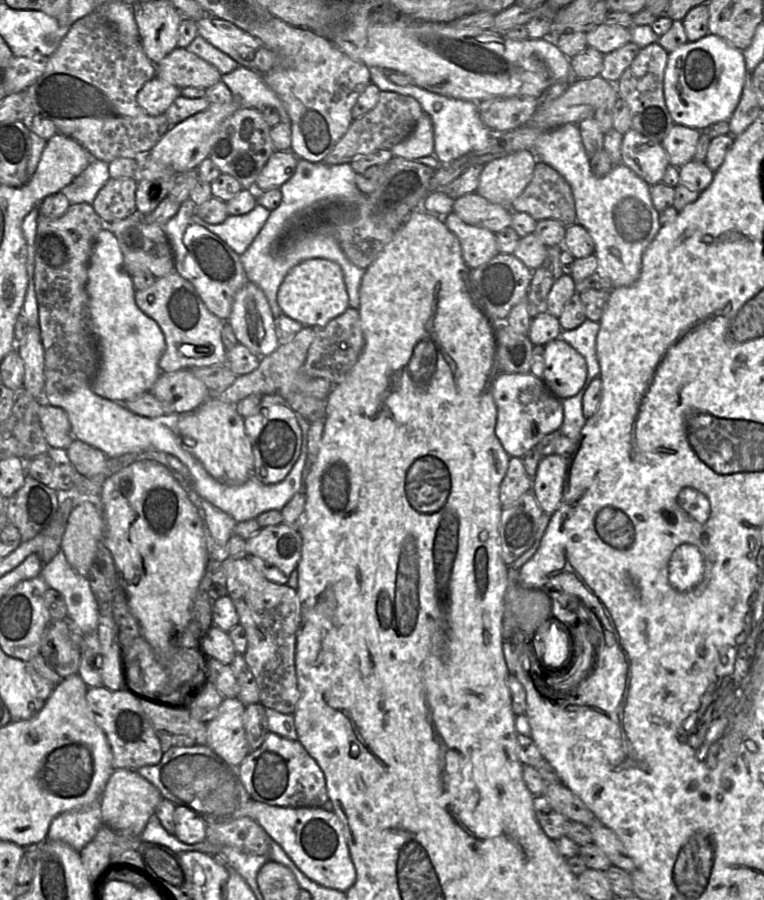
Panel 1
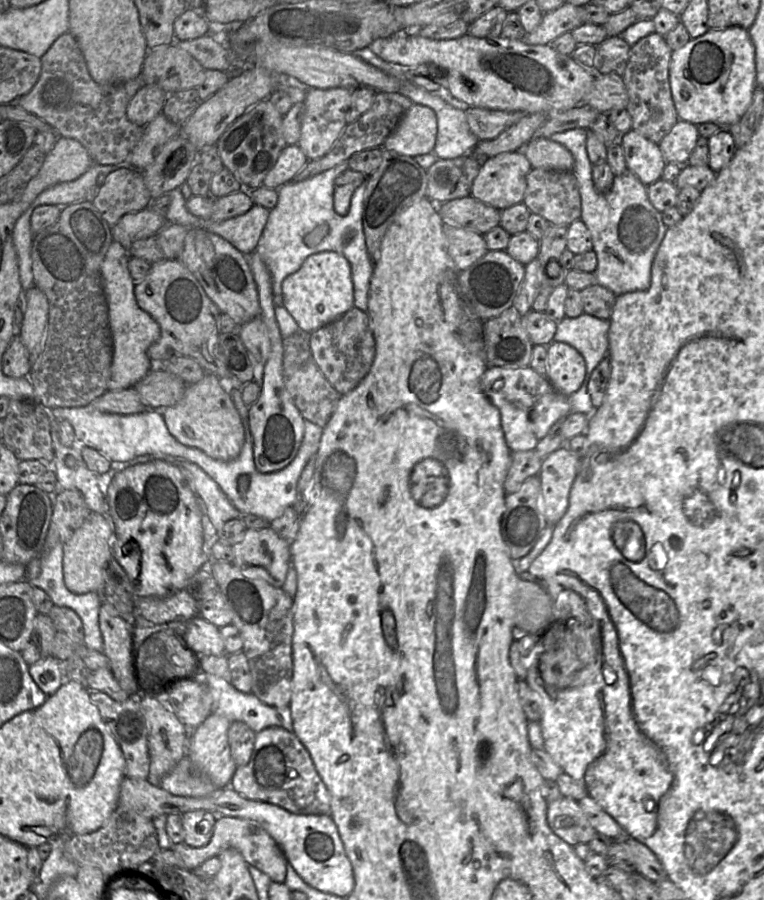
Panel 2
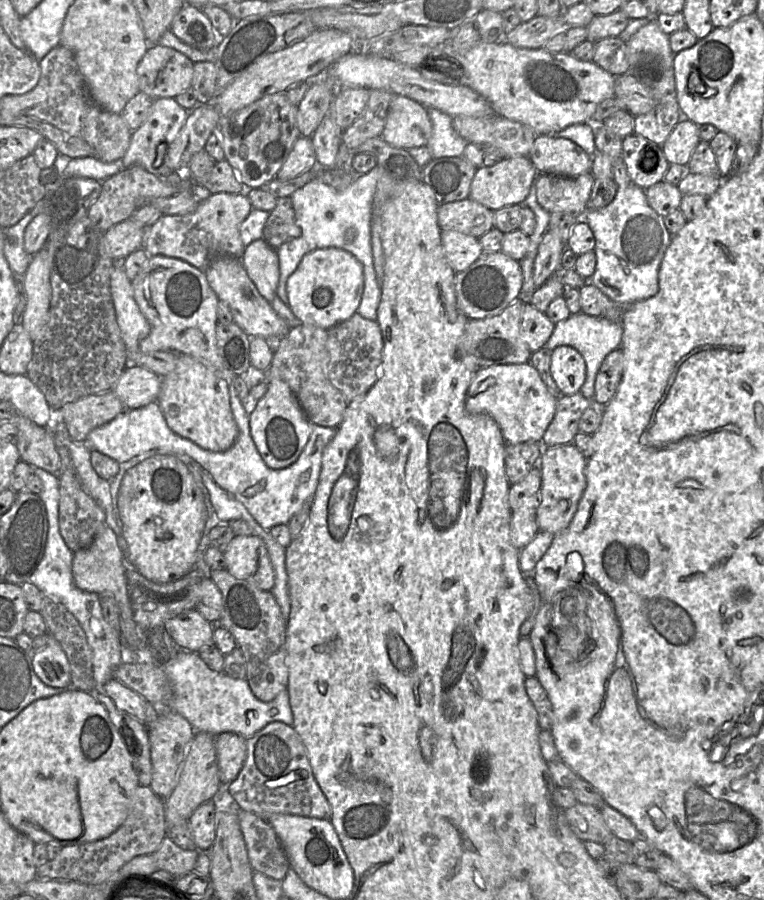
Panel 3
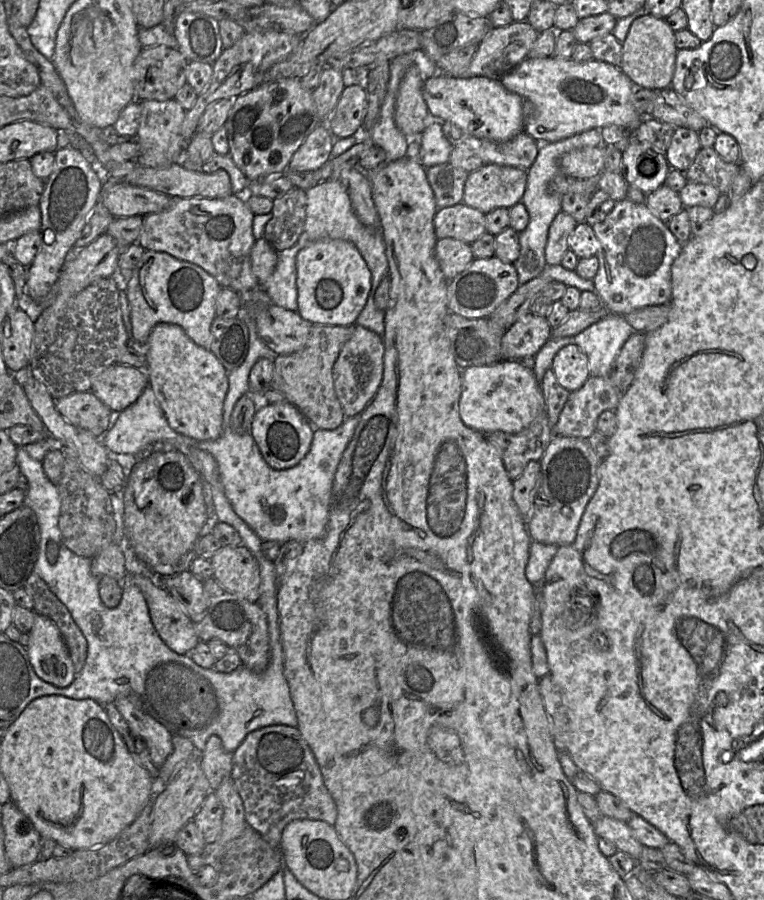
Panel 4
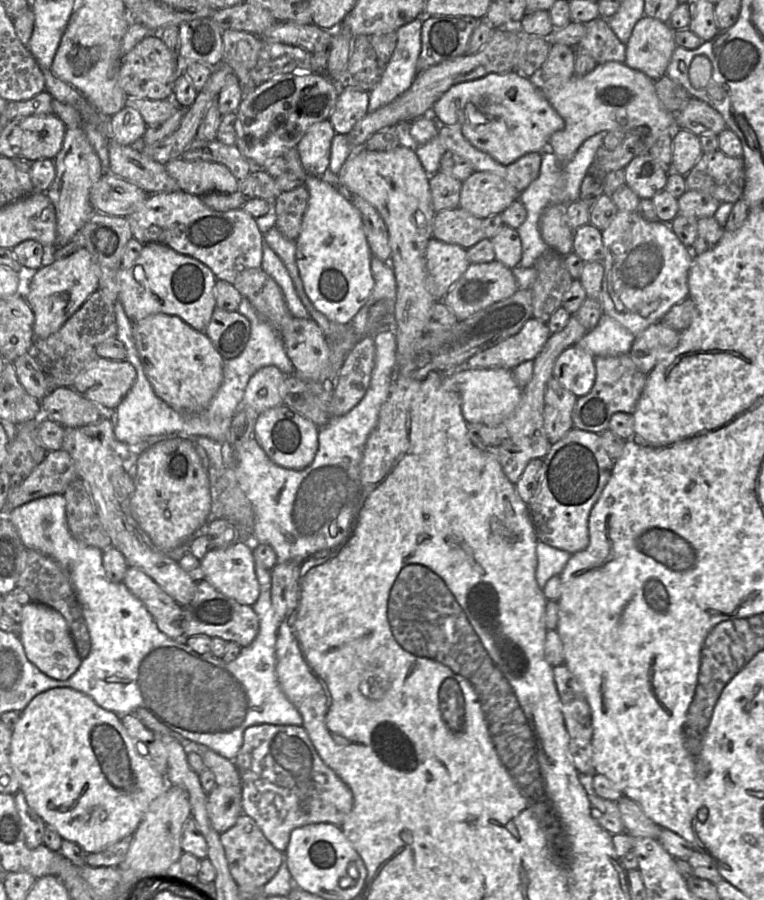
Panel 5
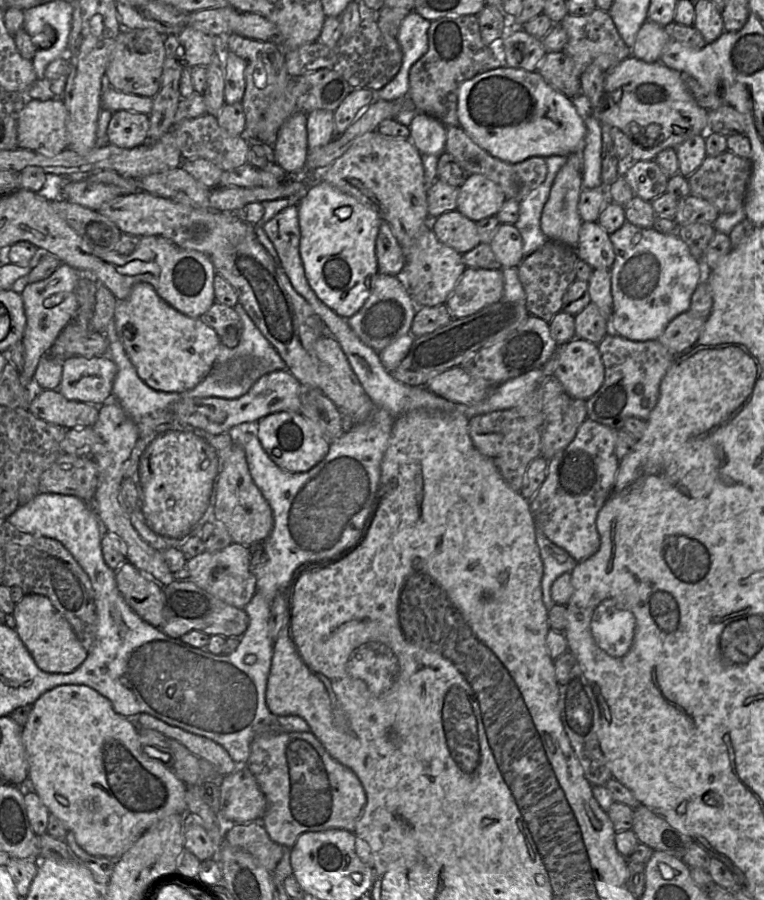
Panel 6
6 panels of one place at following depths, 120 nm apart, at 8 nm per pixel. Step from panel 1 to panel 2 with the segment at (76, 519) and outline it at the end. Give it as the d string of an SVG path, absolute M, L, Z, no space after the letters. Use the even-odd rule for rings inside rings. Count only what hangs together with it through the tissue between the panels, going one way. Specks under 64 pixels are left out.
M91 512L71 539L63 544L63 578L66 588L74 594L99 593L112 556L111 526L103 515Z

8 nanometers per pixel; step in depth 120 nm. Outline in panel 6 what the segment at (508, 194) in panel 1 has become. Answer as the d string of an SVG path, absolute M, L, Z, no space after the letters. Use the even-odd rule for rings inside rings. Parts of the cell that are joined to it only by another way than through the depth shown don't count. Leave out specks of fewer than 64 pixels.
M471 174L459 187L457 210L473 221L495 216L507 200L498 184L481 174Z

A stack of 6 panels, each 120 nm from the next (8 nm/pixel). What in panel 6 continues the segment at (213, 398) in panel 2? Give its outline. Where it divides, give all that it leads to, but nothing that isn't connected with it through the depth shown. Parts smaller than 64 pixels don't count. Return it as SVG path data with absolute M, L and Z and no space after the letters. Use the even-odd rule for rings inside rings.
M146 282L133 286L130 295L118 300L113 320L123 348L136 369L139 378L151 389L165 393L181 393L195 388L212 371L220 351L220 339L213 328L200 318L191 318L165 302Z

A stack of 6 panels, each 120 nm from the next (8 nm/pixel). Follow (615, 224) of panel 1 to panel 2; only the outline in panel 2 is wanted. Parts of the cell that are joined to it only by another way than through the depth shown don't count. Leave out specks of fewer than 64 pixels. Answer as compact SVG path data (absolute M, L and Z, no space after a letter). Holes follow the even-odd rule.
M577 128L549 137L566 147L573 155L575 175L581 196L581 221L592 235L593 251L597 256L595 275L600 284L617 296L633 291L647 290L651 284L651 267L663 241L667 227L661 213L651 204L647 186L632 172L614 178L612 188L606 193L596 190L592 178L592 163L586 149L587 129Z

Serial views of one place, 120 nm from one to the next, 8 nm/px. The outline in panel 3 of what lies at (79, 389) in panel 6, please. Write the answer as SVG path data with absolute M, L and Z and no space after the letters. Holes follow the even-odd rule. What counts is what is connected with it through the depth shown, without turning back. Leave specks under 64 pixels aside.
M128 367L111 390L126 410L134 410L157 402L161 377L142 367Z

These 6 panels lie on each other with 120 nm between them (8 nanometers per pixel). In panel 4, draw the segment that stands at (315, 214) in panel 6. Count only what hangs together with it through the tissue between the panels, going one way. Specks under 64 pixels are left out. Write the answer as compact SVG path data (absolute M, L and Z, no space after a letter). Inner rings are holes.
M320 239L297 254L298 313L311 323L355 325L371 289L371 271L354 243Z

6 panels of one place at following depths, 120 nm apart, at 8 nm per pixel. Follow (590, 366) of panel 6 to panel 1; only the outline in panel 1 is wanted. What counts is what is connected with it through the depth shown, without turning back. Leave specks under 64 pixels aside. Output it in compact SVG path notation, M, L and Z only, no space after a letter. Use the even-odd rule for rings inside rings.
M560 338L550 341L544 347L542 379L545 385L560 400L576 395L587 376L584 357Z

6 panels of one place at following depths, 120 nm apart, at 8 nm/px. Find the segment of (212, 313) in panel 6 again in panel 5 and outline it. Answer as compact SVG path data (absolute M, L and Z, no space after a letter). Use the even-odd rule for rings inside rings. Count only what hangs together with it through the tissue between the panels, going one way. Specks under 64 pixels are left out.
M215 308L205 334L224 360L238 357L250 337L250 322L238 311Z

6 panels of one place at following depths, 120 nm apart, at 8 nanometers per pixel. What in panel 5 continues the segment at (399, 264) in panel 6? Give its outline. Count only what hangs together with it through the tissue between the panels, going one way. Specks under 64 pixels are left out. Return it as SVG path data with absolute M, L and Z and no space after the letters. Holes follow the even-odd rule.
M352 194L352 204L360 211L364 232L372 254L382 261L390 262L387 226L378 210L360 195Z

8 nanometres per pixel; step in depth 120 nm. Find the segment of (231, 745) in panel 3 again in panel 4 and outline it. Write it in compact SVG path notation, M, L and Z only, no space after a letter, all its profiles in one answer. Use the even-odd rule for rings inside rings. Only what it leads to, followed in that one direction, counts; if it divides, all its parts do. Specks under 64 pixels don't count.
M213 735L208 739L204 751L200 754L200 764L212 791L230 777L232 757L233 753L223 748L218 736Z

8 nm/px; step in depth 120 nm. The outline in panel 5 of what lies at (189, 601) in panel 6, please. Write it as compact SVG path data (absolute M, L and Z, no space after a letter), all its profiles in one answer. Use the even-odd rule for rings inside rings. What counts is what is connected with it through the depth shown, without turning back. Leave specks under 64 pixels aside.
M202 580L196 583L191 601L182 606L181 628L184 639L194 635L206 635L210 638L221 638L226 642L235 642L243 648L249 646L256 638L259 621L251 606L239 604Z

